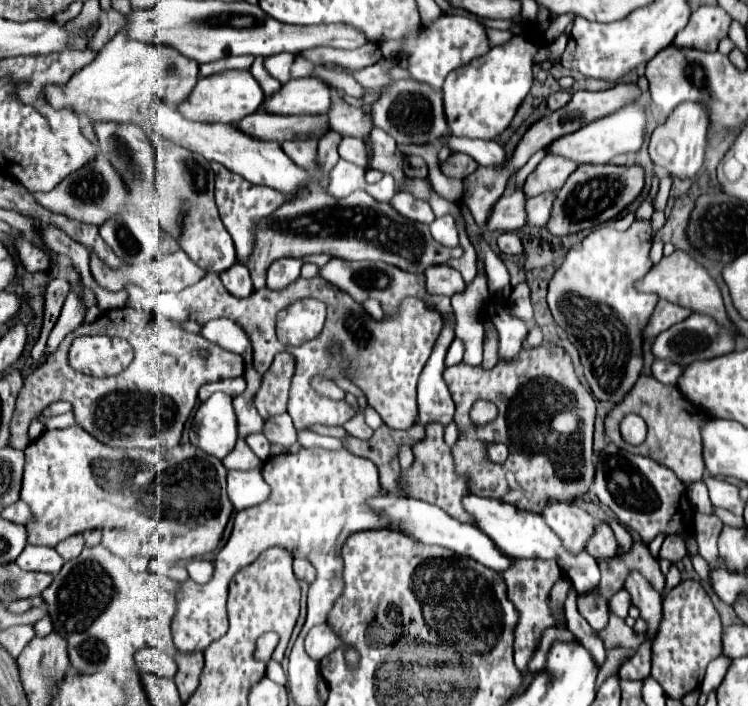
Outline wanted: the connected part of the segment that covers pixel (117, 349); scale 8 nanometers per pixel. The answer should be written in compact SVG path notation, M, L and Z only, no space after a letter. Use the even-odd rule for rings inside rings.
M107 335L79 337L69 349L69 363L87 375L107 377L117 375L131 363L131 345L123 339L109 339Z

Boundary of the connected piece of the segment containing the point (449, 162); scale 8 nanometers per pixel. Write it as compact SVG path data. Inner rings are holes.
M451 153L443 163L441 171L447 177L469 177L479 165L465 153Z

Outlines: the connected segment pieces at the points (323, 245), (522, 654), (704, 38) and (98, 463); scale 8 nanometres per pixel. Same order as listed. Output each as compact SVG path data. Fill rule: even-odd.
M317 187L307 197L285 203L275 215L259 223L255 255L247 261L255 291L266 286L267 269L275 259L315 253L327 253L347 261L383 261L409 273L421 273L423 267L445 263L447 257L461 257L463 247L441 249L441 243L431 239L427 225L395 215L391 205L375 201L365 191L355 191L349 197L337 199Z
M541 559L519 561L519 567L515 567L515 571L507 571L507 575L503 575L505 583L507 583L507 597L519 611L519 621L515 627L515 665L519 671L525 671L527 661L541 637L541 631L555 625L551 611L547 607L547 591L551 591L553 583L555 583L555 579L559 579L559 575L561 575L561 571L559 571L559 567L555 567L555 563L547 563Z
M703 5L691 15L687 27L677 33L673 43L703 51L715 51L719 41L727 35L729 25L731 17L725 13L725 9L719 5Z
M73 425L67 429L45 431L35 443L29 443L25 449L25 473L21 485L21 499L31 507L31 521L27 523L29 543L55 547L59 541L85 533L91 529L127 529L141 537L139 555L147 559L161 559L175 563L179 559L193 559L205 555L217 547L221 541L227 519L233 513L233 503L225 491L225 465L221 459L205 455L193 443L179 443L173 449L113 449L93 435L83 431L83 427ZM157 493L163 493L161 503ZM207 493L207 501L197 503L189 495Z

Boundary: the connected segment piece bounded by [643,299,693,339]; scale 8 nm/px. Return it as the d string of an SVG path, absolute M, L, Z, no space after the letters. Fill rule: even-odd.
M661 299L655 307L655 315L651 317L651 323L647 325L647 331L643 333L645 339L655 339L659 333L663 333L669 327L673 327L675 323L687 319L691 313L693 311L687 309L687 307L681 307L681 305L675 305L671 301Z

